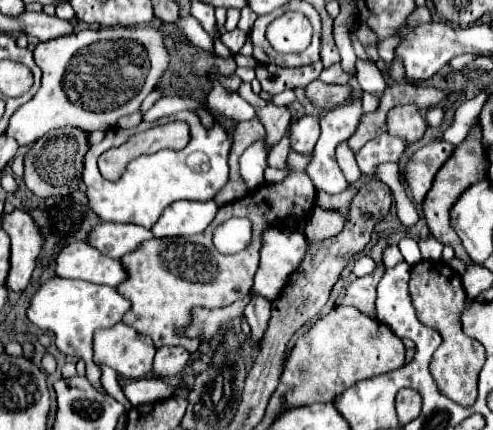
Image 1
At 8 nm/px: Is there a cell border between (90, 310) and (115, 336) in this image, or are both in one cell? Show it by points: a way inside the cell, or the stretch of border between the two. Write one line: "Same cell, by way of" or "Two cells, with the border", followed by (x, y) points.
Two cells, with the border (99, 366), (95, 364), (93, 358), (93, 336), (95, 336), (95, 332), (100, 329), (113, 327), (114, 325), (123, 322)

